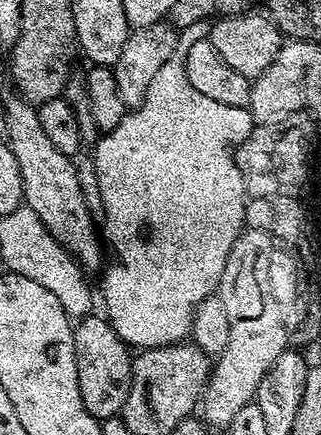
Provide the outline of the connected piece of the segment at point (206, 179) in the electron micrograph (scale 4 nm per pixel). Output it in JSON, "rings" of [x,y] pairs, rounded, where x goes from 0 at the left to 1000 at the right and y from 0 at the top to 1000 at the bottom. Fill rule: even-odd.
{"rings":[[[632,48],[558,74],[548,120],[467,186],[445,237],[402,253],[352,301],[315,308],[293,331],[299,430],[324,474],[318,540],[361,584],[361,605],[321,616],[321,713],[377,779],[424,802],[558,789],[595,763],[614,701],[682,662],[704,591],[760,522],[766,448],[757,437],[735,439],[741,395],[726,343],[785,303],[785,260],[769,246],[692,241],[692,232],[617,214],[573,156],[592,103],[639,87],[648,64]]]}

